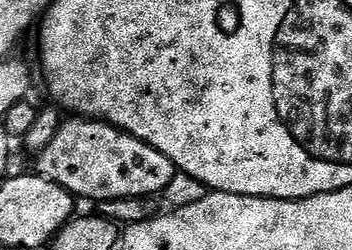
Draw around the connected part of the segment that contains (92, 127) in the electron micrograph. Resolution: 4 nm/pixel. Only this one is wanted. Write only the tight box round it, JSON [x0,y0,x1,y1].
[36,117,176,199]

